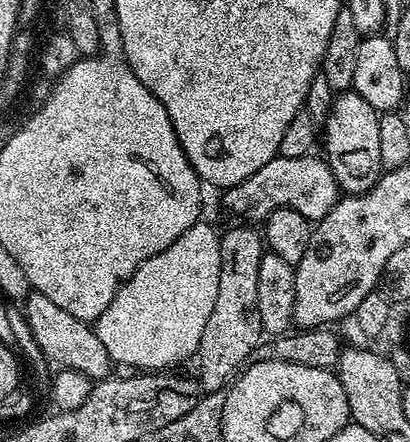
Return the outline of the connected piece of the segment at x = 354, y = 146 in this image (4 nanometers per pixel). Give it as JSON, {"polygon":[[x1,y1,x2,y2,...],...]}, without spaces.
{"polygon":[[338,93,323,127,323,157,337,181,338,191,346,195,365,194,383,173,379,156,379,122,381,114,363,96]]}

